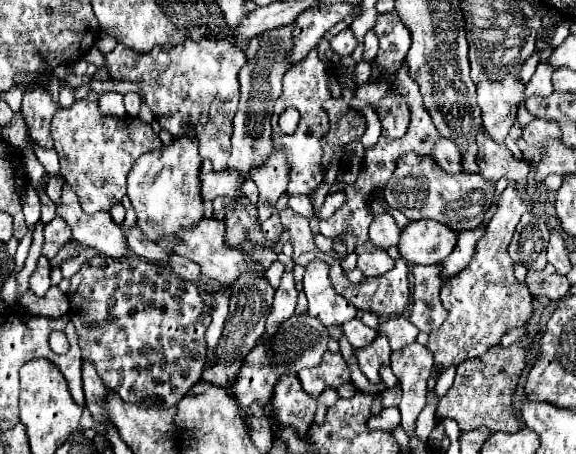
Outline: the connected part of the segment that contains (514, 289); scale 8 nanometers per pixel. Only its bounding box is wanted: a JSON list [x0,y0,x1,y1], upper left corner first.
[427,166,535,368]

